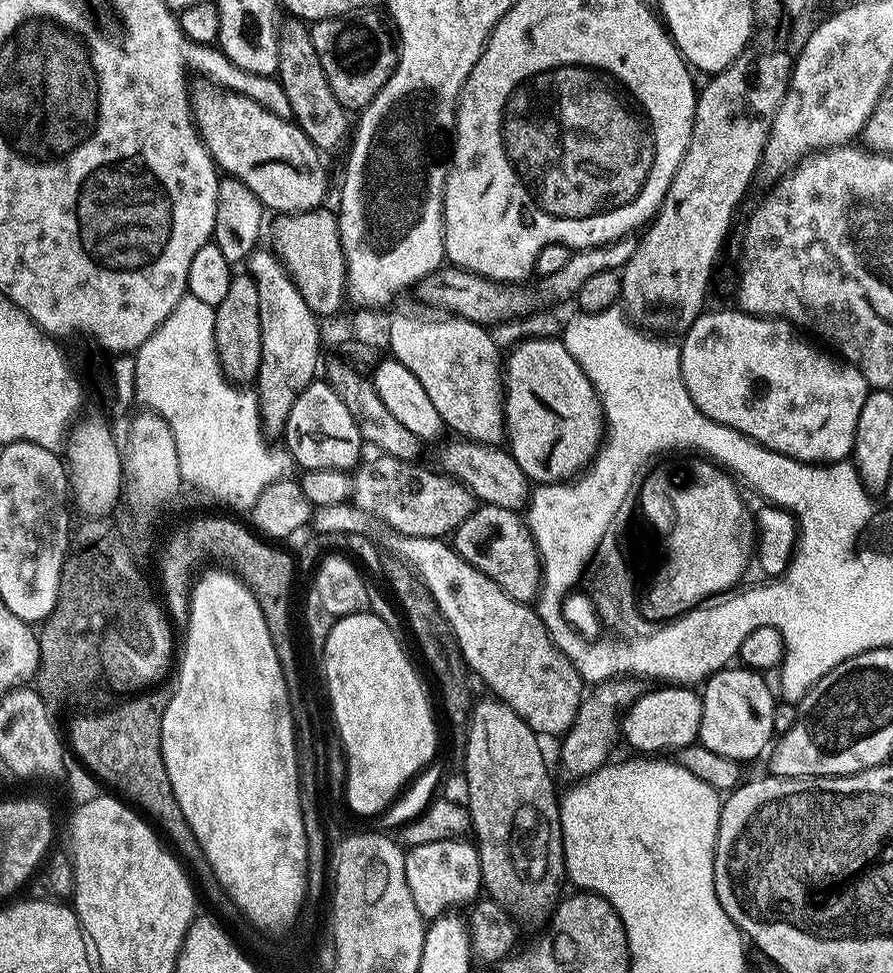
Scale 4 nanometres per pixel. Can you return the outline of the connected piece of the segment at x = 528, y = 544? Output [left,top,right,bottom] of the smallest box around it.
[454,503,542,602]

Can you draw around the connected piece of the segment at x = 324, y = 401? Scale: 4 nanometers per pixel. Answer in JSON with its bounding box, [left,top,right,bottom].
[282,378,362,472]

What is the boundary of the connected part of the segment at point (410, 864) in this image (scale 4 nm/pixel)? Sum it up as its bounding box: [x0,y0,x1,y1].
[404,838,482,922]

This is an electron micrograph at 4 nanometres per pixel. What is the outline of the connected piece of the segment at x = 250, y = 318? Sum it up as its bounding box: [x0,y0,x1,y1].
[214,275,262,386]

